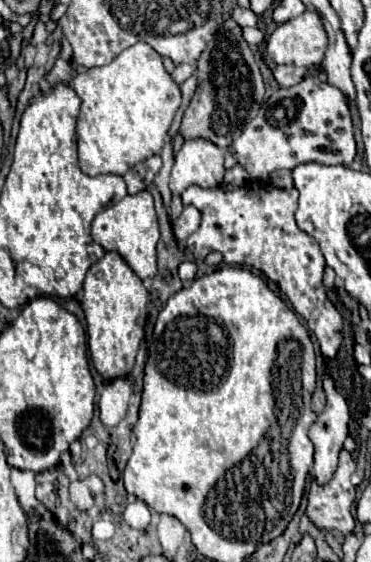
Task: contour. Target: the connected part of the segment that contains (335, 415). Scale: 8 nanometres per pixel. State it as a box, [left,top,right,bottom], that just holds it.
[309,376,349,482]

